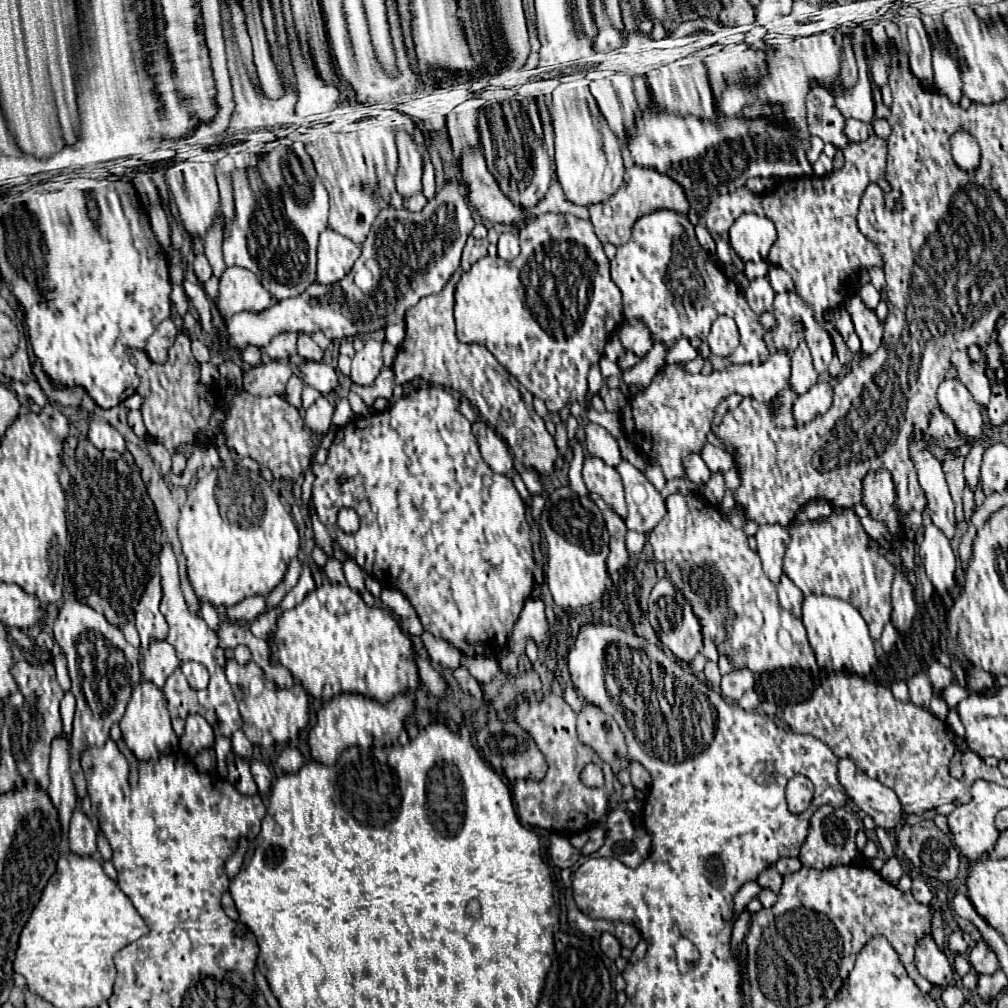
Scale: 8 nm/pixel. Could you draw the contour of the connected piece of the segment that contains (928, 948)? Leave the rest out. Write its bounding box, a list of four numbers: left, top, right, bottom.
[916,936,954,988]

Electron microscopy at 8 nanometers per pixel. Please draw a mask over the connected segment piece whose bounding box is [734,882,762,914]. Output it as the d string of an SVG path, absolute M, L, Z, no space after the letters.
M746 882L738 892L736 892L736 896L734 896L734 908L736 908L736 914L754 898L754 896L758 896L758 892L760 892L762 888L758 886L758 882Z

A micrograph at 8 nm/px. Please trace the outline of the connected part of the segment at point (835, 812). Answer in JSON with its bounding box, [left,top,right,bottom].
[800,806,860,870]

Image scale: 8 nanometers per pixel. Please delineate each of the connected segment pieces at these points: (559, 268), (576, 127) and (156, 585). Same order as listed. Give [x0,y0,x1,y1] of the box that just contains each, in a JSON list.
[[454,212,622,412],[552,80,624,206],[136,572,168,649]]

